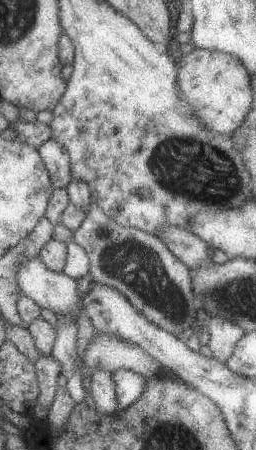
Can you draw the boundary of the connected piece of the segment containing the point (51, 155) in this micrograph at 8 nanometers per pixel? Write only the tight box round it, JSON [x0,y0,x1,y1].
[38,138,73,189]

